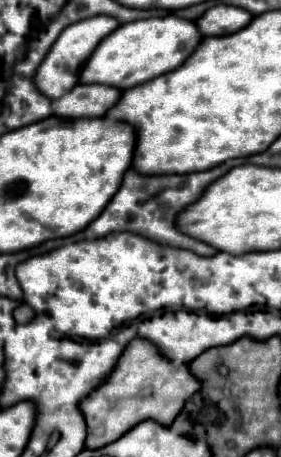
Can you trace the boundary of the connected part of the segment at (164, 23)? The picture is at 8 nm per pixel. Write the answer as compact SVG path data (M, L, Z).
M177 16L147 18L121 24L97 44L79 74L79 84L105 84L119 90L133 88L169 70L175 70L193 52L193 46L197 46L199 40L201 34L195 22Z

